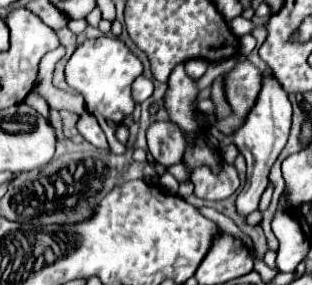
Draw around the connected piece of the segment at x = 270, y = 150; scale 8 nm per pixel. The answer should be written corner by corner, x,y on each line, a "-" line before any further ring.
274,72
264,74
262,76
262,92
258,96
256,106
252,108
252,112
246,118
246,124
232,136
224,136
218,130
210,130
210,142
216,144
230,144
234,142
238,146
238,150
244,154
246,164
248,164
248,176
246,176
246,184
242,188
242,192
236,198
236,208
240,214
250,214
258,208
260,196
264,192
264,188
268,186
268,172
270,166
274,164
274,160
278,158
278,154
282,152
282,148
286,146
288,134
290,134
290,124
292,124
292,104
288,100
288,94
282,90
282,84
278,82
278,78
274,78

